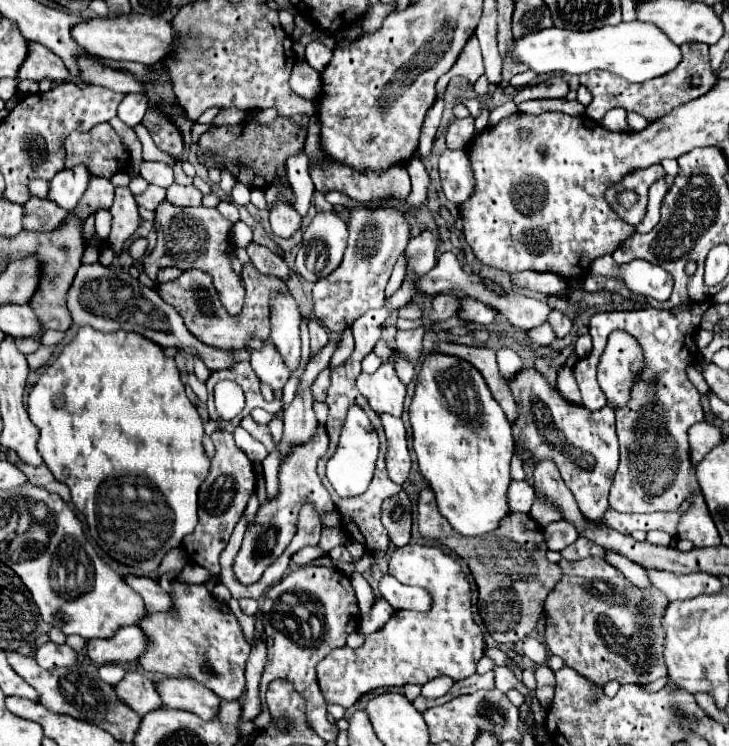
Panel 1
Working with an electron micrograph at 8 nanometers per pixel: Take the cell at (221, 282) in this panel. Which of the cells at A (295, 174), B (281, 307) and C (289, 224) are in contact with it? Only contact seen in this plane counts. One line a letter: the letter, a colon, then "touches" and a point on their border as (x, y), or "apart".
A: apart
B: apart
C: apart

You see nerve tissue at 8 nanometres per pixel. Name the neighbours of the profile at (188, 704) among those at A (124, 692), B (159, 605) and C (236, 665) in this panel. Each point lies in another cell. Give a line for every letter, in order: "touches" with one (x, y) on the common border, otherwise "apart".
A: touches (158, 693)
B: apart
C: touches (195, 680)

